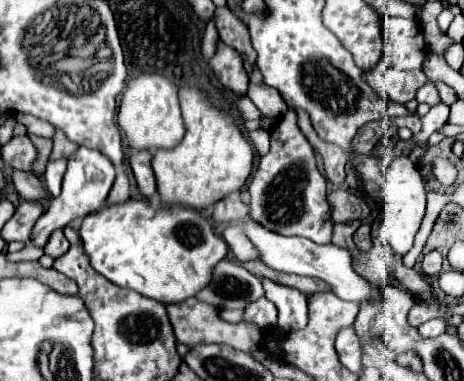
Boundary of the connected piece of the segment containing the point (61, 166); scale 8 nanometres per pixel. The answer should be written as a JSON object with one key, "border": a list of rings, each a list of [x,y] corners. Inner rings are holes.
{"border":[[[59,158],[59,160],[51,160],[47,164],[47,172],[43,174],[43,182],[47,186],[47,190],[53,194],[53,196],[59,196],[61,192],[61,180],[63,180],[63,174],[67,170],[67,160],[69,158]]]}

